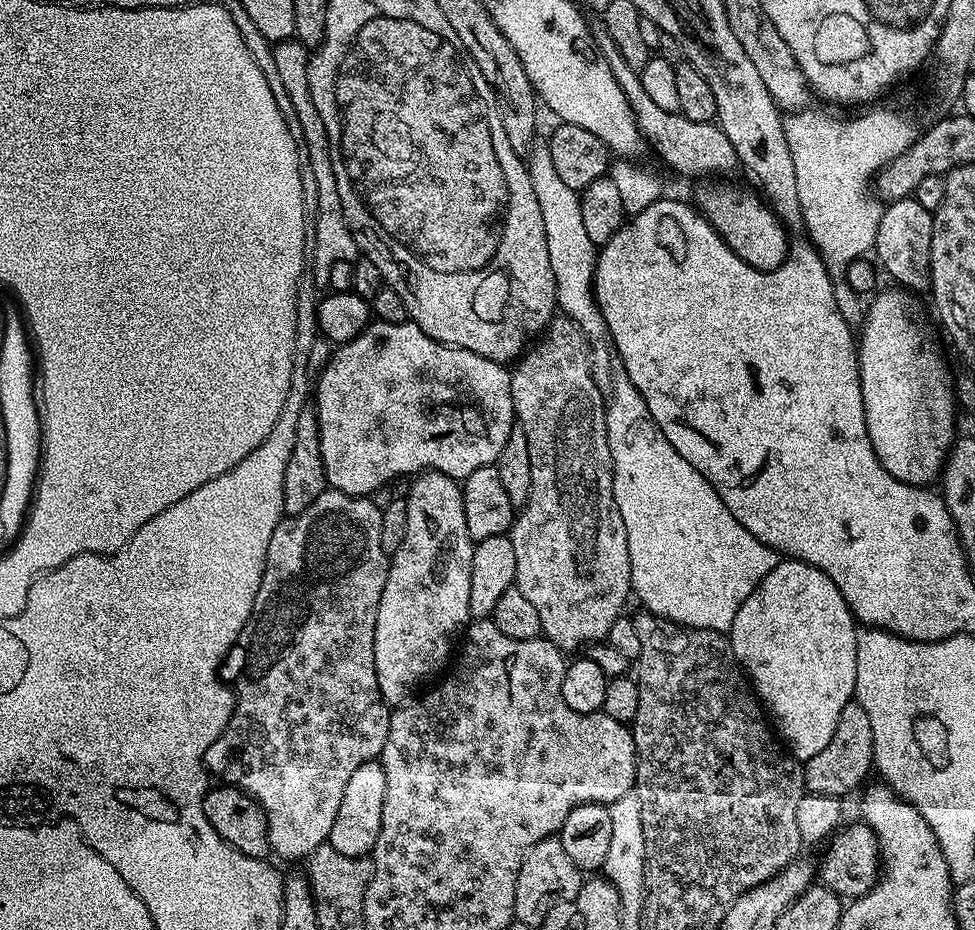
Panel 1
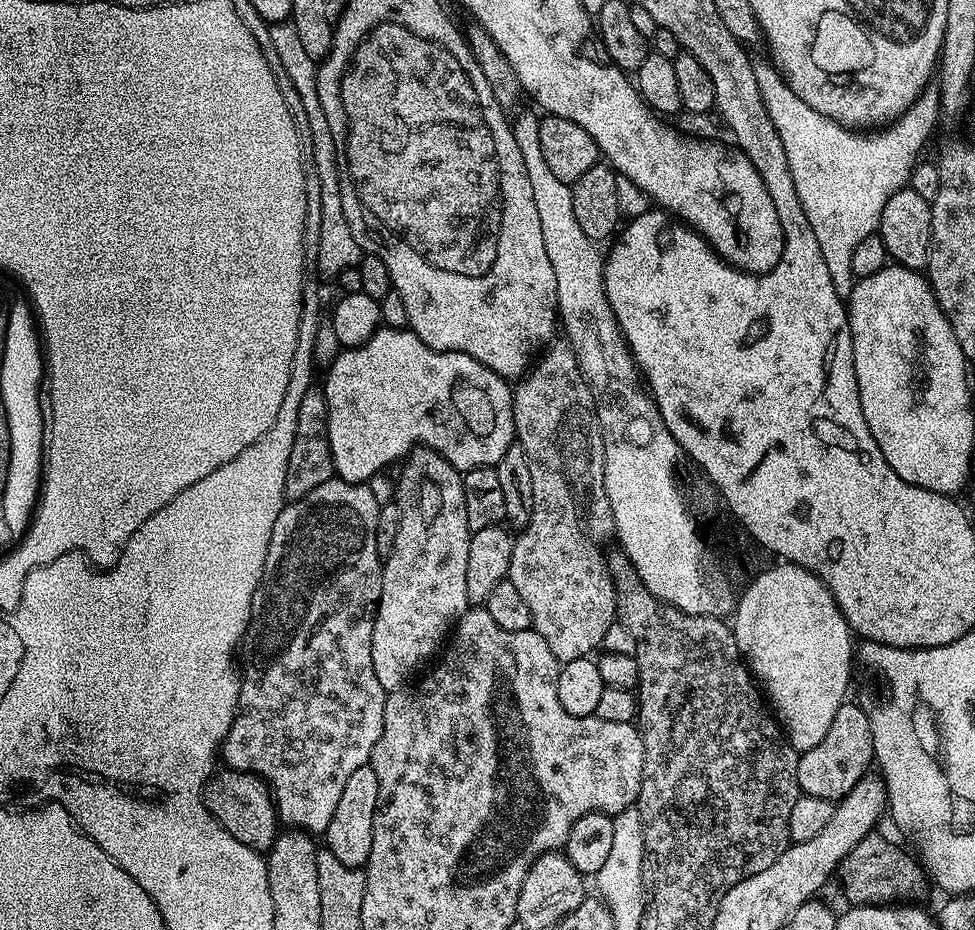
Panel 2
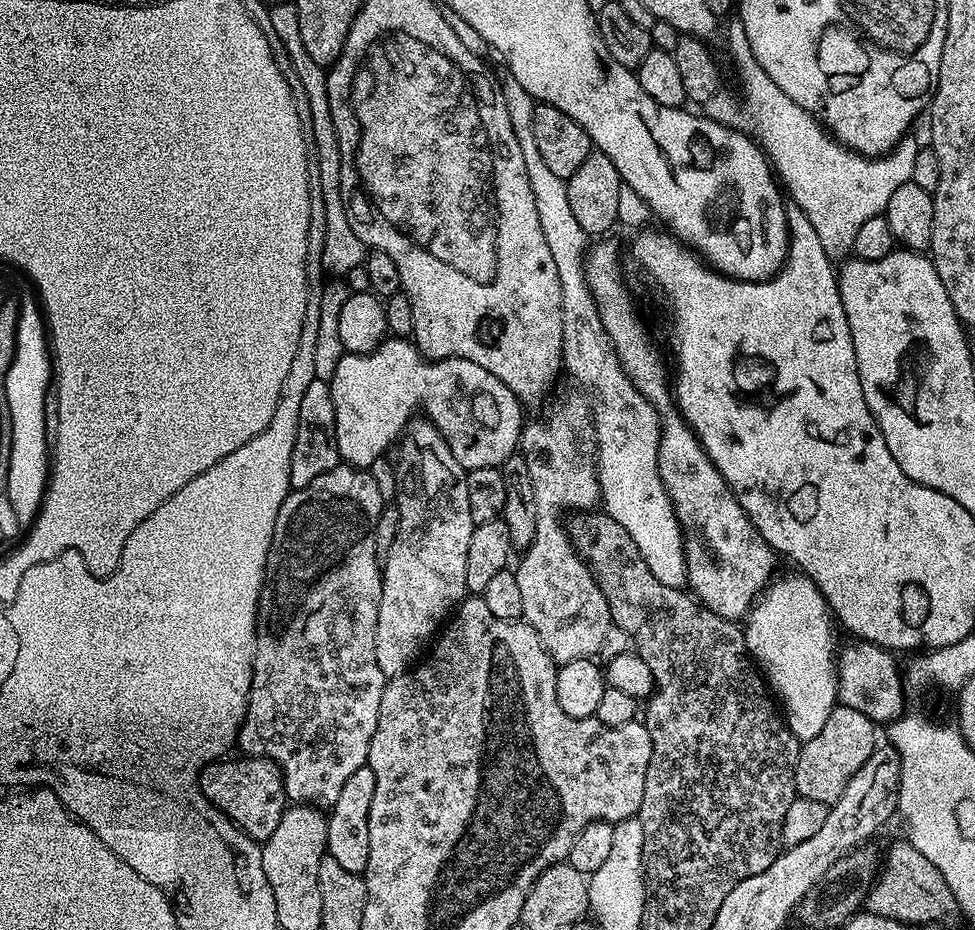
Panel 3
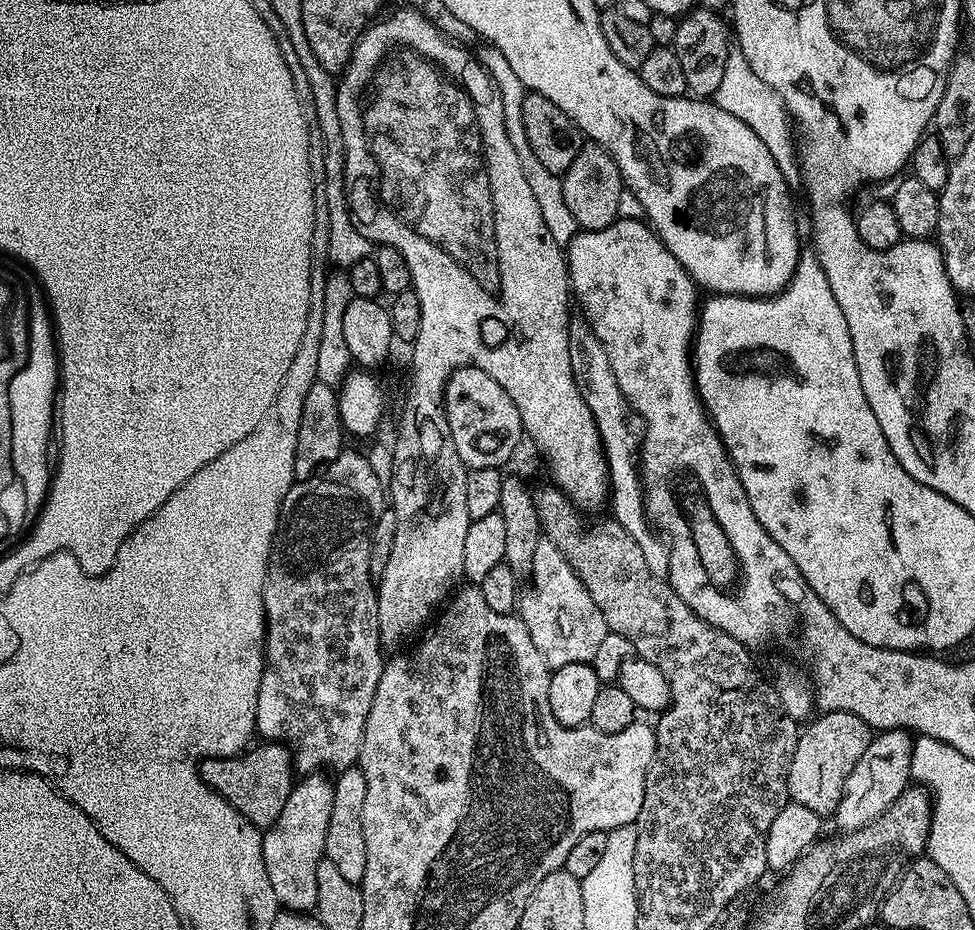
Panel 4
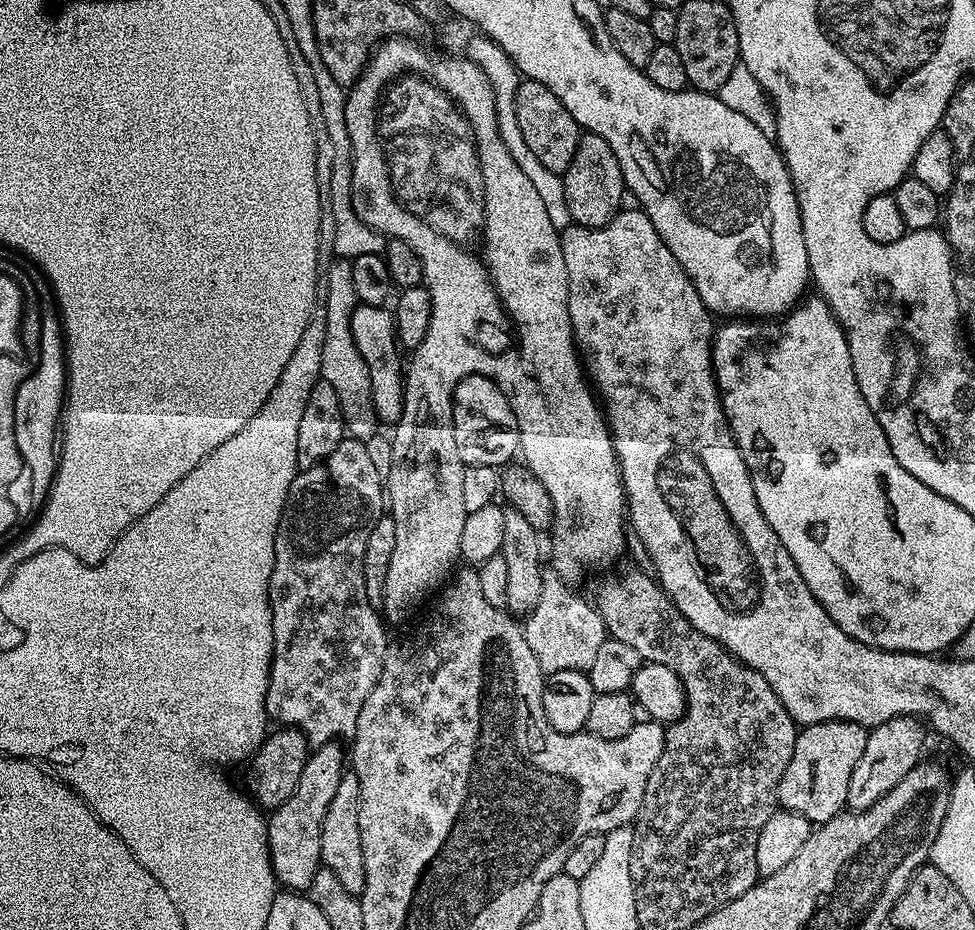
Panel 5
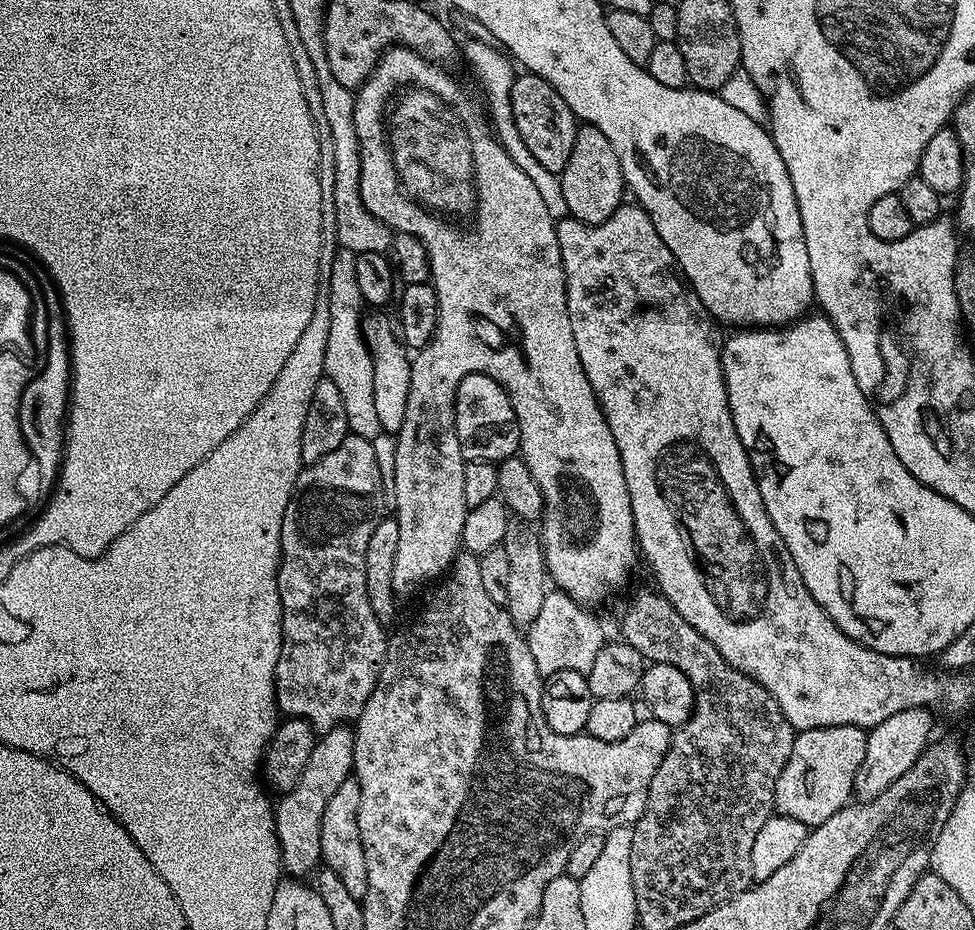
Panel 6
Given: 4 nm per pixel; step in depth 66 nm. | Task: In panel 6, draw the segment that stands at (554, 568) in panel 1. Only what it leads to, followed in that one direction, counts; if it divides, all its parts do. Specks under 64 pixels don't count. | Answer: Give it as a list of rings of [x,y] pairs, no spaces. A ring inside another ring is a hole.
[[[563,594],[545,595],[542,610],[538,610],[538,618],[526,629],[528,649],[534,658],[534,666],[541,677],[547,678],[561,672],[582,672],[587,674],[590,666],[594,666],[594,658],[600,653],[606,643],[604,632],[595,628],[596,620],[587,616],[570,596]]]

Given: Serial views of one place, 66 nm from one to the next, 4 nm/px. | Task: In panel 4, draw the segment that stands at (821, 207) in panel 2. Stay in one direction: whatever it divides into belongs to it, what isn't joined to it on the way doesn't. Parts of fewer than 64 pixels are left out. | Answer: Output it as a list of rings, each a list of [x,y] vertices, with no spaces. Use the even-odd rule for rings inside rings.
[[[731,43],[728,47],[725,73],[722,74],[721,85],[715,91],[712,101],[728,114],[741,119],[762,139],[782,171],[784,180],[790,186],[801,181],[798,148],[795,139],[793,138],[794,142],[791,139],[791,136],[794,136],[794,128],[788,108],[782,102],[781,96],[754,73],[738,43]]]

